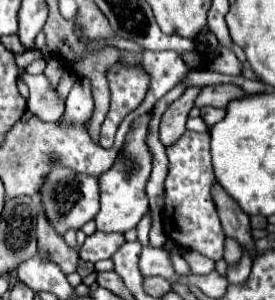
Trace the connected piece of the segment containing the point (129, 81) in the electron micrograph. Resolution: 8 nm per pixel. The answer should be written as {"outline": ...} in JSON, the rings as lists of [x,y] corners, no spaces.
{"outline":[[[113,64],[107,72],[109,88],[111,88],[111,108],[101,124],[99,144],[103,148],[113,144],[115,132],[123,122],[123,116],[135,110],[141,104],[145,90],[149,88],[149,76],[139,68],[125,68],[121,64]]]}

